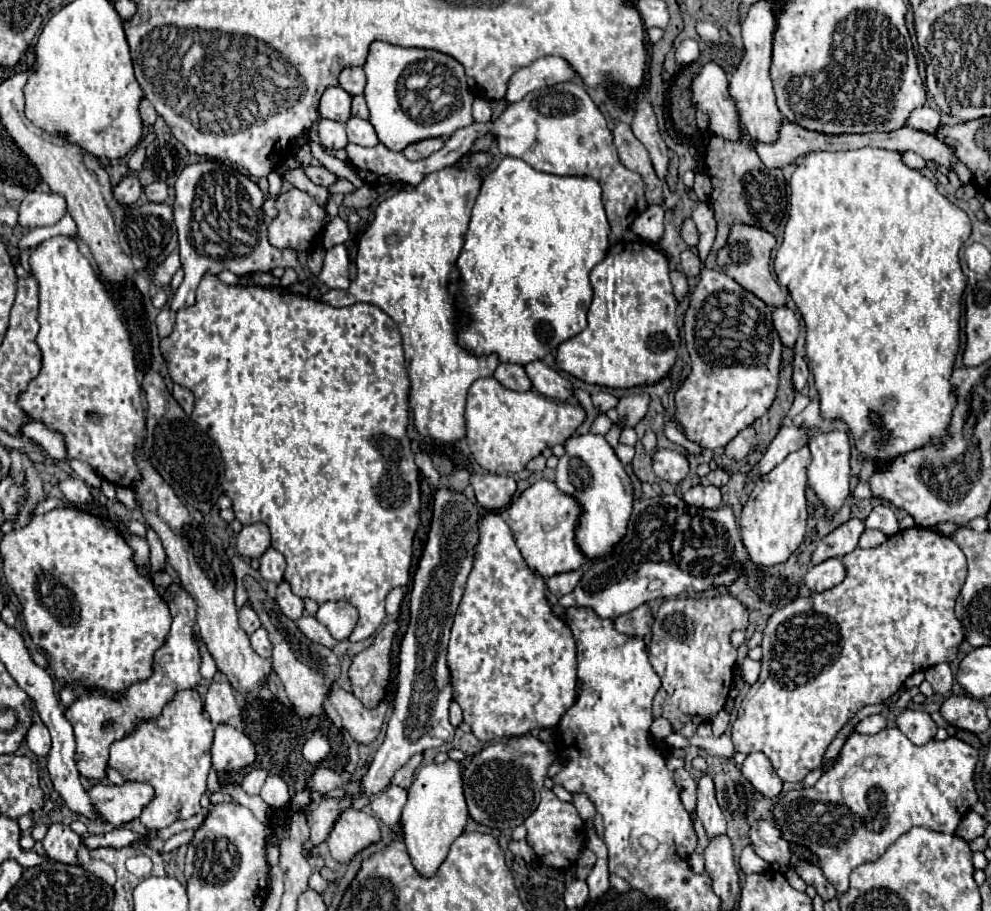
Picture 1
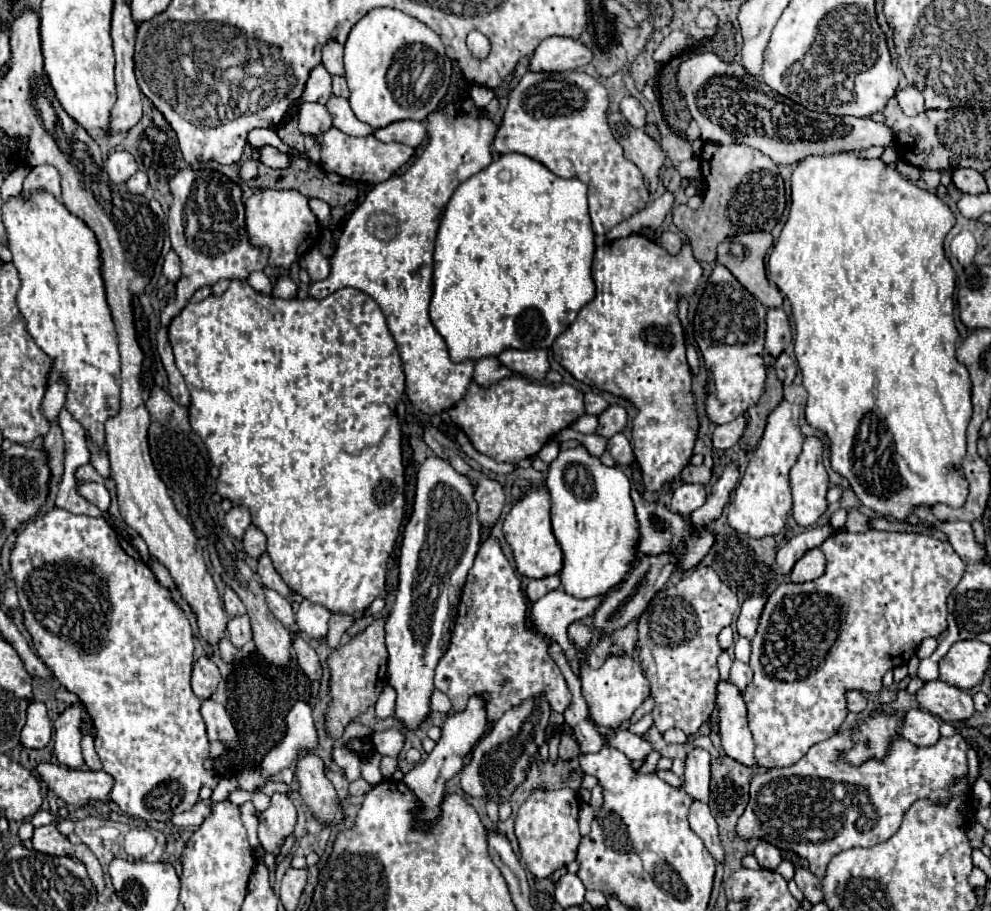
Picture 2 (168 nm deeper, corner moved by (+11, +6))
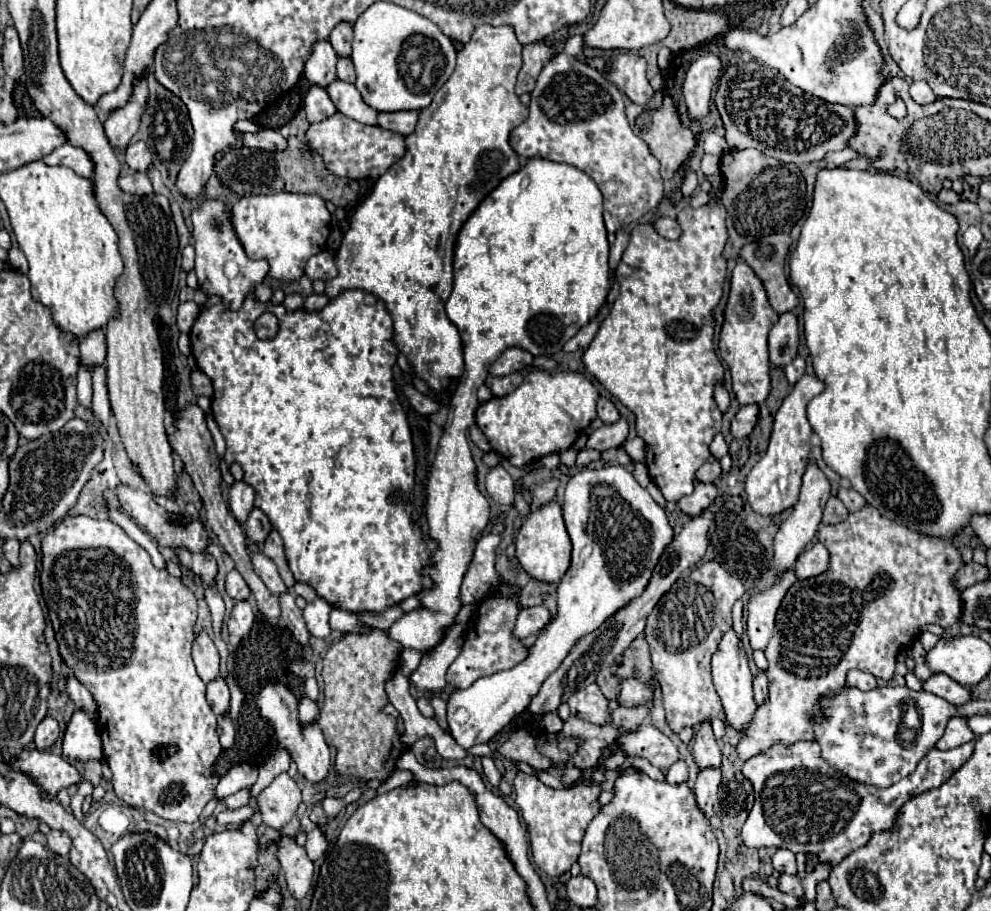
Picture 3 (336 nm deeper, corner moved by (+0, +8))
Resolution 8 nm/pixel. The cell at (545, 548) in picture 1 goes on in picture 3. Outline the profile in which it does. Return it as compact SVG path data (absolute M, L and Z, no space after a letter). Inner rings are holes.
M547 503L541 509L533 511L525 521L523 527L517 531L517 559L519 565L537 581L543 583L559 583L565 571L569 569L571 561L571 541L565 531L563 515L559 503Z

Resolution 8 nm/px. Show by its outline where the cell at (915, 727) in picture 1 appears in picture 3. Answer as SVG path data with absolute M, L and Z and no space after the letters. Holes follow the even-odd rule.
M953 717L953 719L947 723L945 735L939 739L937 749L947 751L947 749L953 749L953 747L959 747L961 743L973 741L973 739L975 739L975 735L971 733L971 729L969 729L969 725L967 725L967 719L963 719L963 717Z

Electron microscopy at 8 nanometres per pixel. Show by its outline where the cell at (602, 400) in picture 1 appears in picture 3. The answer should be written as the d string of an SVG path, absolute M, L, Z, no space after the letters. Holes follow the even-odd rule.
M601 397L601 399L599 399L599 403L597 403L597 417L599 417L605 425L609 425L609 423L617 423L621 415L619 415L617 407L615 407L609 399Z

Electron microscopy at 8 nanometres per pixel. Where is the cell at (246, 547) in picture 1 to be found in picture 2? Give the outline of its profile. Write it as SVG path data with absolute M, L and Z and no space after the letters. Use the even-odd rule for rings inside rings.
M232 507L228 513L226 513L226 519L224 519L224 527L228 529L228 533L234 537L234 539L242 539L246 529L252 525L252 519L250 519L250 511L246 507Z

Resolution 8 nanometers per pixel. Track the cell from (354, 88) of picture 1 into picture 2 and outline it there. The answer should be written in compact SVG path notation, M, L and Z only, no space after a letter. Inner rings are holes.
M330 41L322 49L322 65L330 75L344 77L344 47L338 45L336 41Z

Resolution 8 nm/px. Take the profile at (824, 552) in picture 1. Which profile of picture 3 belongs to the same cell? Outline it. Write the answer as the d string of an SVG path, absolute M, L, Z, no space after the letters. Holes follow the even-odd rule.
M787 571L785 575L779 577L779 581L769 591L757 593L749 599L745 609L747 609L747 633L749 633L749 641L753 649L767 647L773 633L777 607L781 605L785 591L793 585L795 579L797 577L793 575L793 571Z

